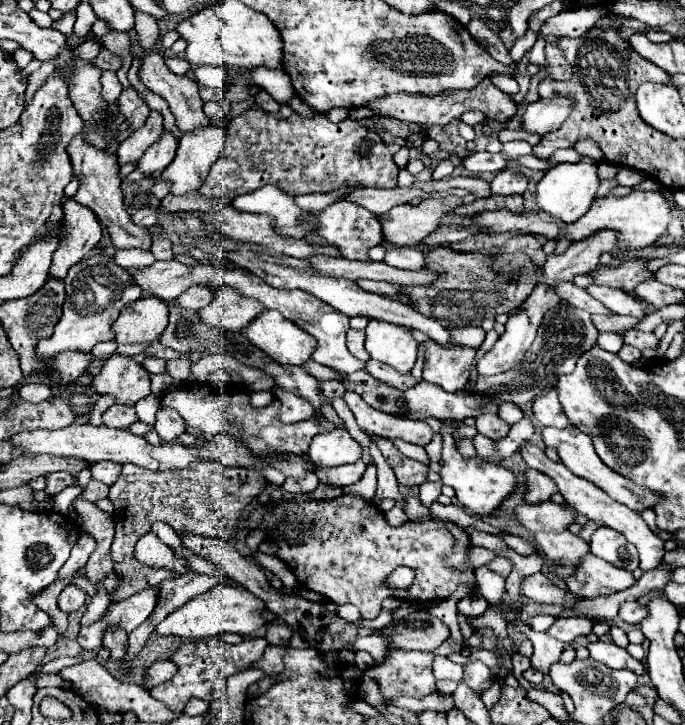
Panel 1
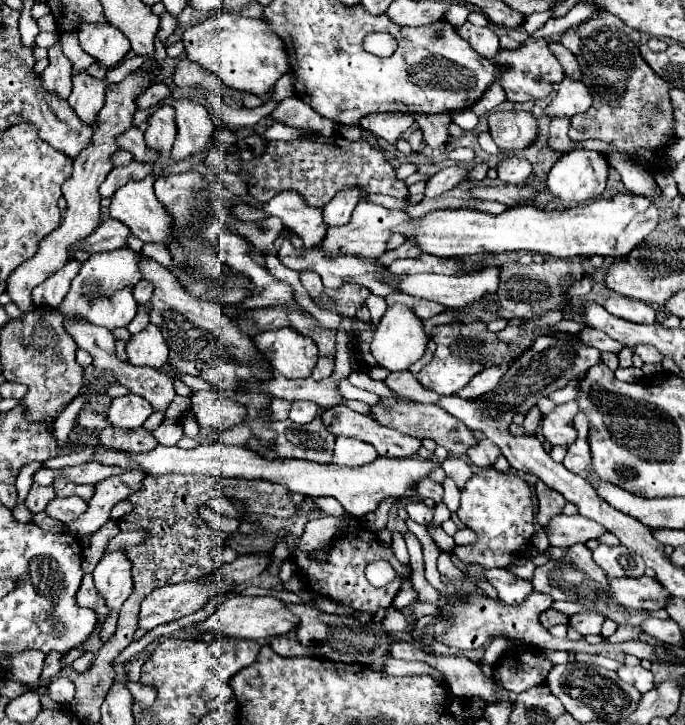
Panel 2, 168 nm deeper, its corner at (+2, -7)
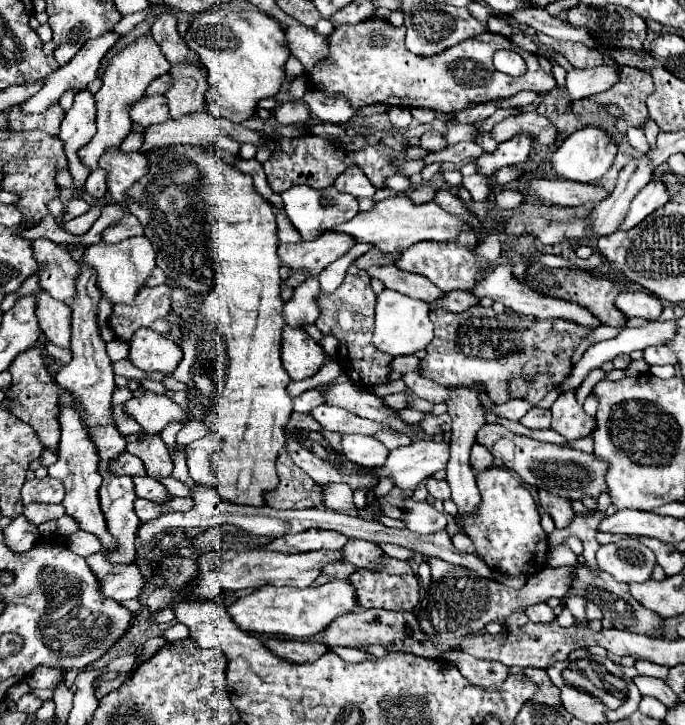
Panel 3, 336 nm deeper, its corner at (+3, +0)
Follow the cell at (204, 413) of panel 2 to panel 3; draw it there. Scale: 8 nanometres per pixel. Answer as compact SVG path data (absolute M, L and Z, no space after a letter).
M189 421L183 425L183 429L177 433L177 443L191 445L193 441L205 437L209 433L209 425L205 421Z

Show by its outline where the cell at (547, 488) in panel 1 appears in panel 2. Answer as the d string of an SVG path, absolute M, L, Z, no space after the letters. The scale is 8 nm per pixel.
M536 482L536 496L538 496L536 520L540 526L548 526L550 520L562 512L562 508L566 506L566 500L558 496L558 492L554 492L552 488L546 488L546 484L542 482Z

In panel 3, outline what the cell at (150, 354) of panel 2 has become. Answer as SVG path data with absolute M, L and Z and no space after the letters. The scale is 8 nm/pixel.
M137 329L129 341L129 359L143 371L173 373L181 361L181 347L153 329Z

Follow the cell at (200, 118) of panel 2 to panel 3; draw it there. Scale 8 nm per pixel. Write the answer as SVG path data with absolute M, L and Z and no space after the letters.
M173 65L169 73L173 77L173 87L165 93L165 97L171 117L179 119L183 115L203 111L209 87L205 69L199 65Z

